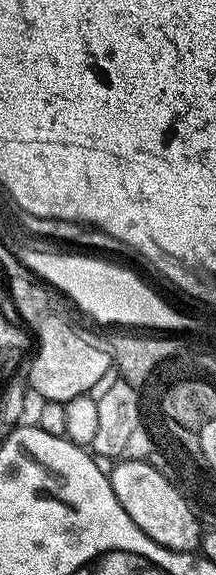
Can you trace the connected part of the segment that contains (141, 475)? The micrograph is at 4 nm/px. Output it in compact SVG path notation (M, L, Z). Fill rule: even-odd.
M132 458L129 462L120 460L110 470L114 496L118 496L118 504L126 508L126 516L150 536L159 546L167 550L179 550L181 552L192 552L199 547L200 535L196 532L196 522L192 522L192 511L186 508L185 501L177 490L146 460L140 462Z

